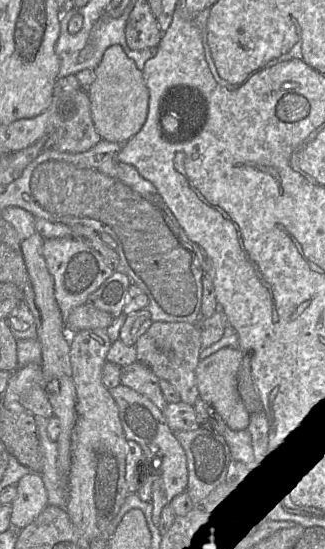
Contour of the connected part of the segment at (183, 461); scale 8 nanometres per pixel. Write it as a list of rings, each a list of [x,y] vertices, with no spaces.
[[[119,385],[109,390],[119,409],[119,418],[127,441],[134,441],[143,450],[144,460],[157,473],[152,486],[152,521],[159,528],[162,520],[162,511],[172,499],[182,494],[188,487],[187,458],[184,449],[154,403],[146,396],[135,390]]]

